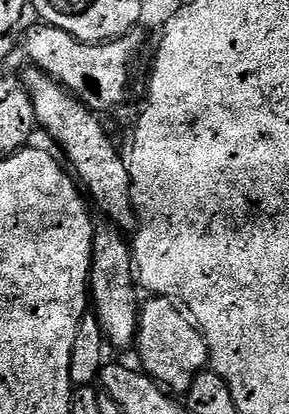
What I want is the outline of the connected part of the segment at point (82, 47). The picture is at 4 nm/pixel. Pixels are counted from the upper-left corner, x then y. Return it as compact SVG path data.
M38 25L27 35L27 55L36 68L59 80L68 92L83 100L83 104L96 113L104 113L110 107L119 107L131 91L131 66L139 55L143 39L136 33L128 33L109 43L83 43L77 37L65 33L65 29Z

